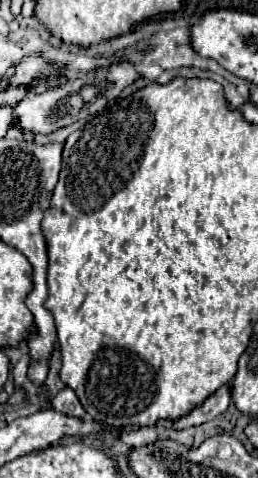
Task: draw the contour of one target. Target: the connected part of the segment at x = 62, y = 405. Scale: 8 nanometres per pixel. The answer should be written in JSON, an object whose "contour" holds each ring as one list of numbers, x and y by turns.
{"contour":[[65,388,61,390,55,398,53,398,53,408,57,412,63,412,63,414,75,414,75,416,85,416,85,410,77,398,77,394,71,390,71,388]]}

